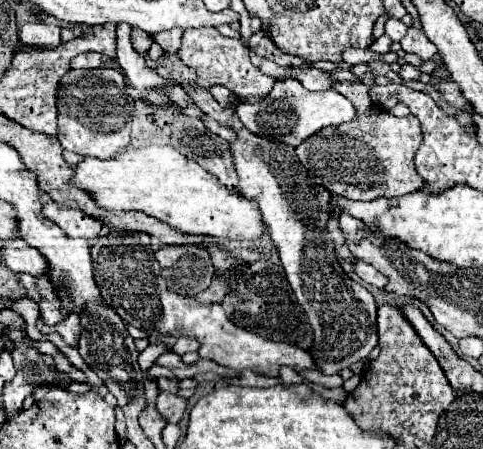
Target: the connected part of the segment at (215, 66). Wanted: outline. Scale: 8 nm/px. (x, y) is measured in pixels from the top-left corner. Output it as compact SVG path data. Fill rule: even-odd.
M203 27L197 31L185 31L181 39L181 49L177 57L197 73L195 87L209 91L213 85L227 87L241 103L251 103L255 99L263 99L271 93L275 81L259 71L249 59L249 47L243 45L241 39L231 39L221 35L215 27Z

